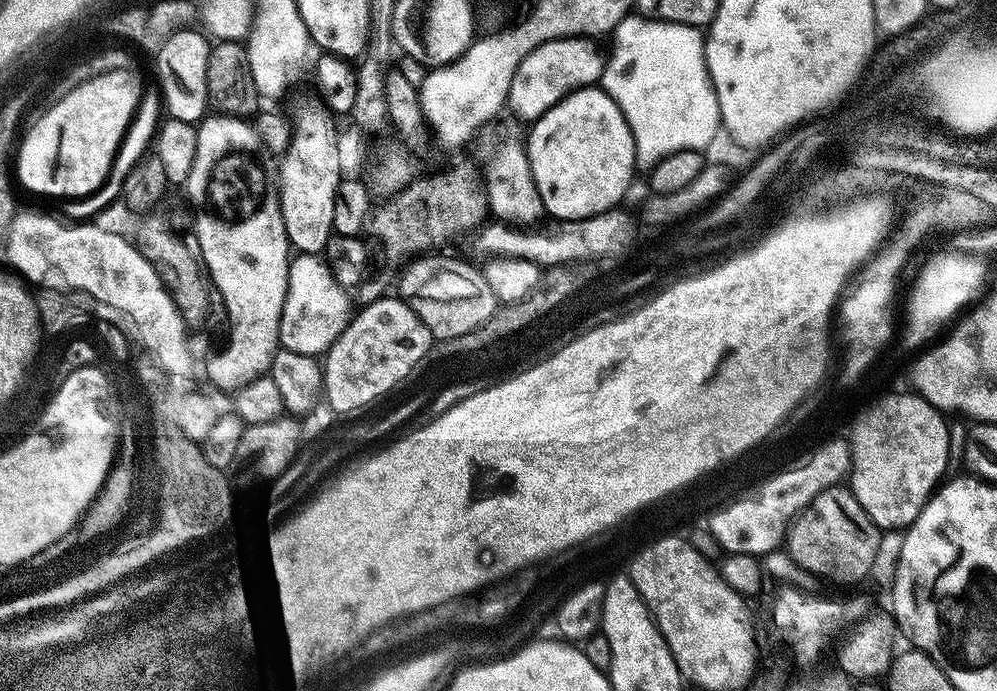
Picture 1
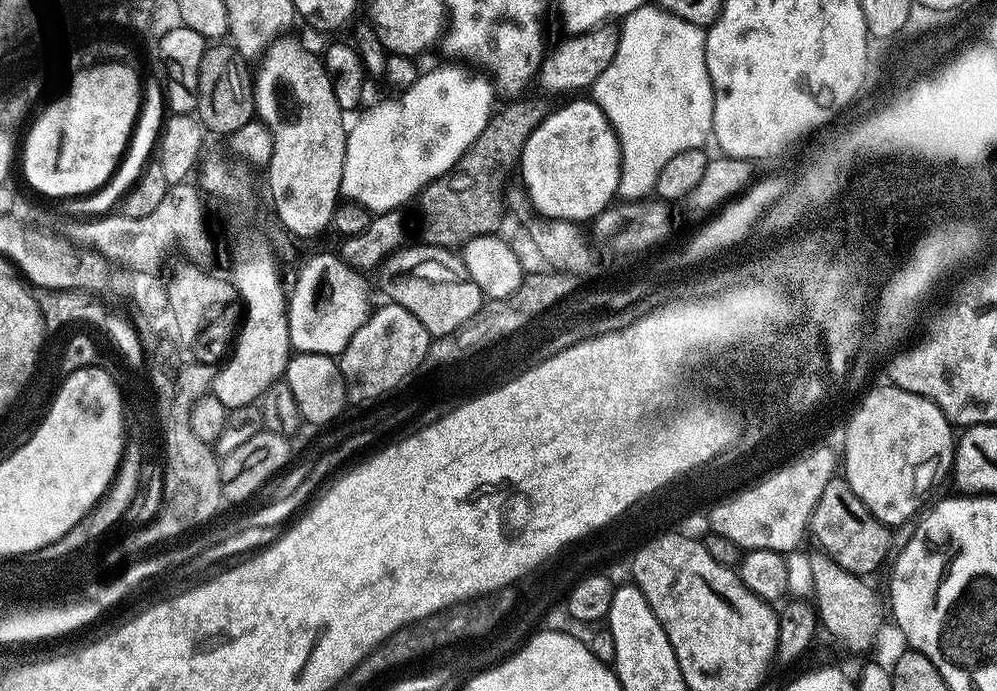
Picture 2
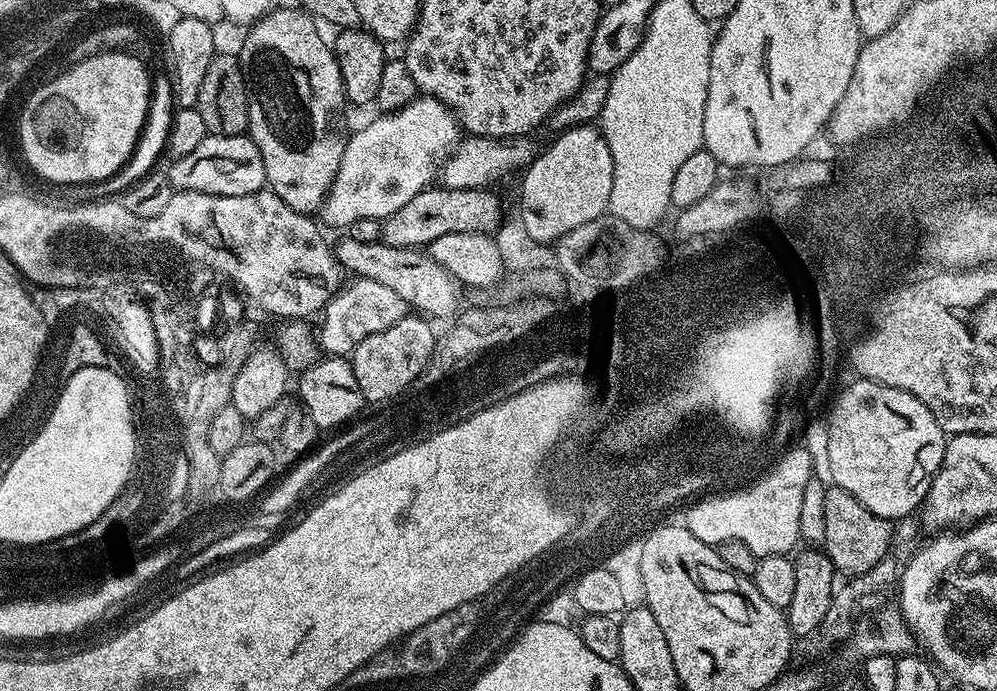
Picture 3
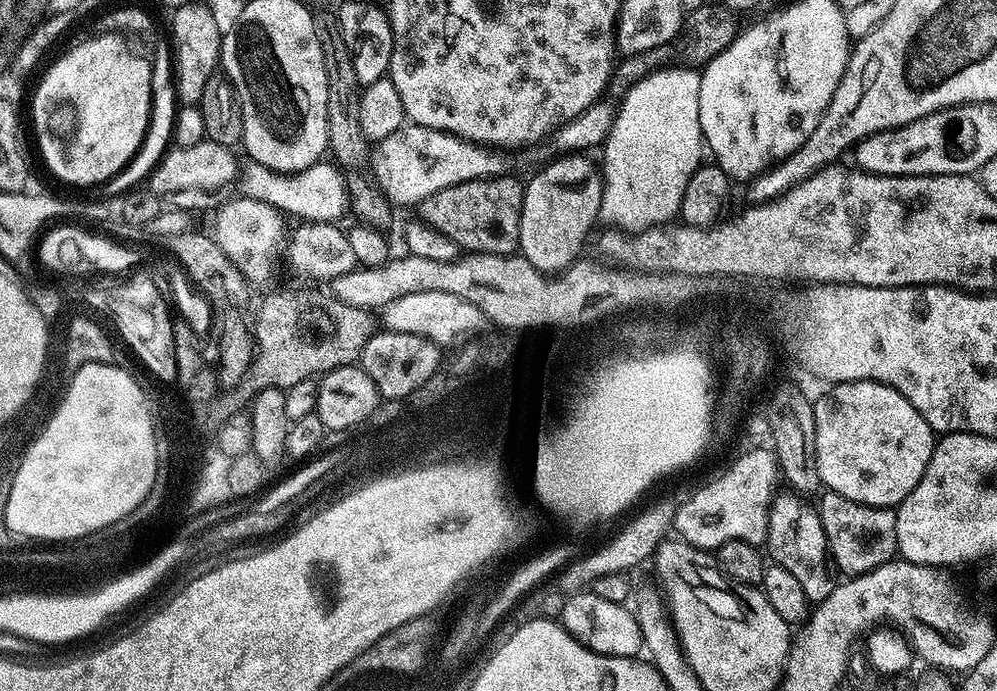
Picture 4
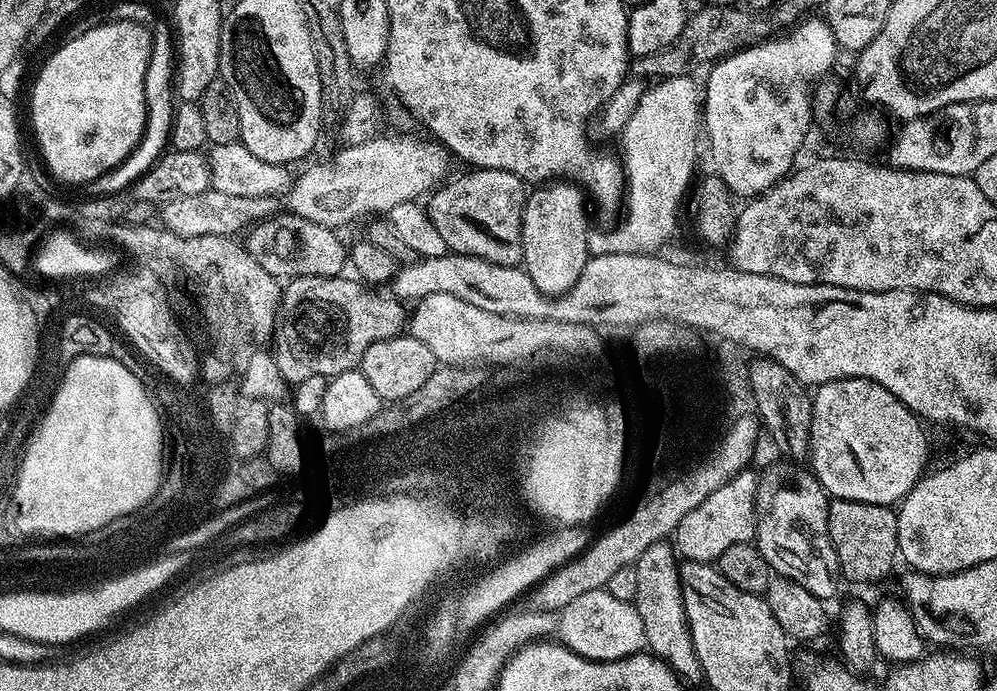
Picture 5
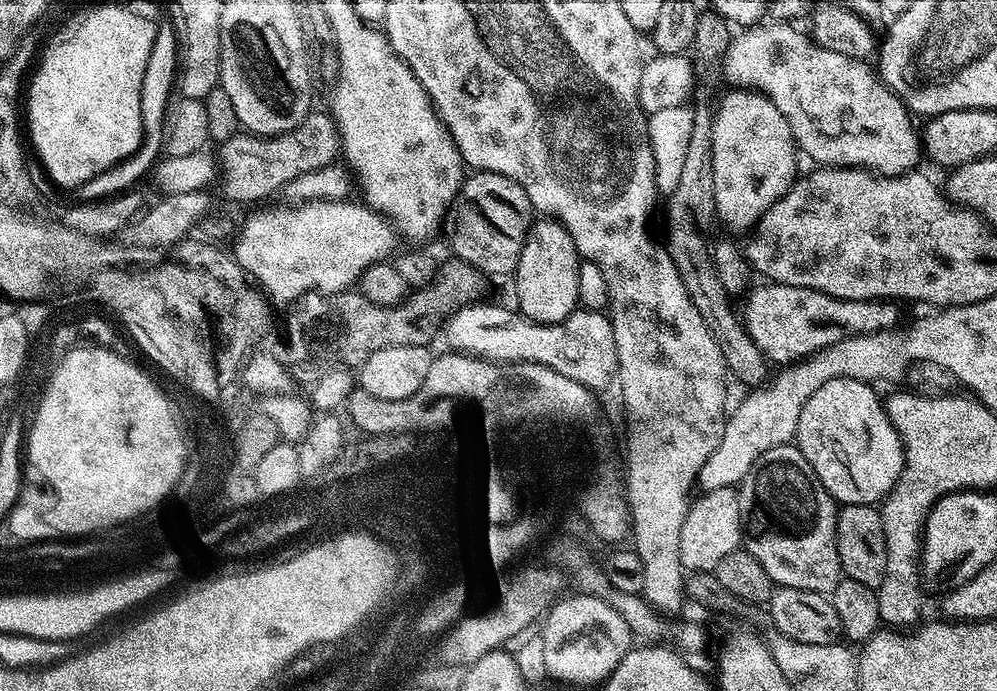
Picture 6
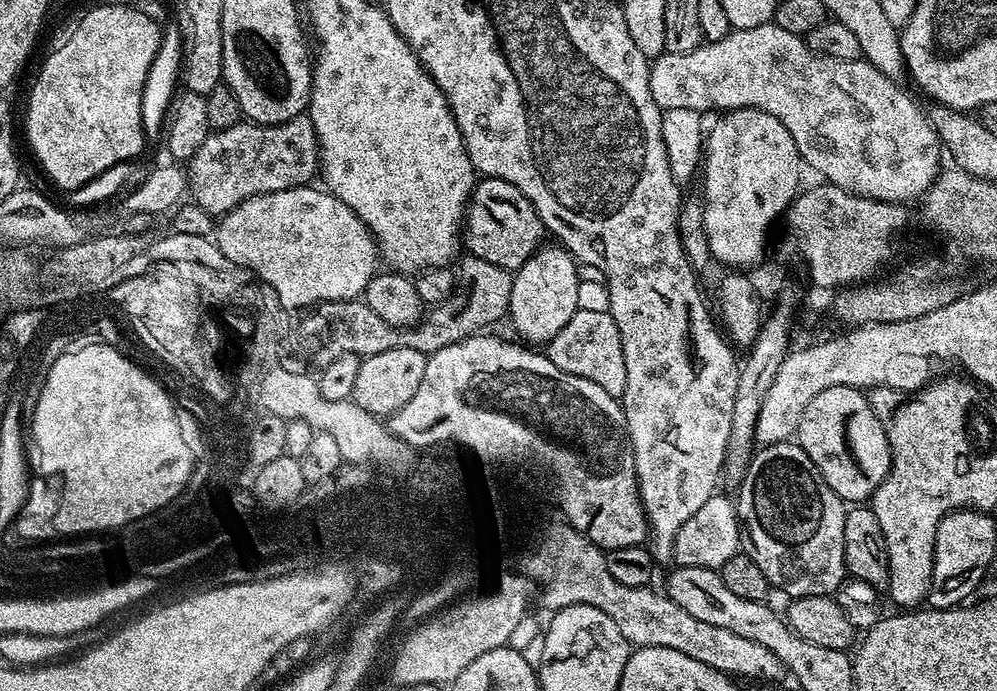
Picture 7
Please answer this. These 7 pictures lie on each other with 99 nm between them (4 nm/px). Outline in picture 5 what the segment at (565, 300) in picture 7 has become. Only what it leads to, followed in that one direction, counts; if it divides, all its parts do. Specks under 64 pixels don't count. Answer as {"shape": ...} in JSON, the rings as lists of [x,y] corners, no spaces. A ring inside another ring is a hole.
{"shape":[[[545,182],[535,189],[536,192],[524,202],[524,221],[522,222],[522,246],[524,247],[524,271],[530,274],[534,286],[543,296],[560,296],[569,292],[578,282],[578,274],[590,258],[588,252],[588,212],[584,209],[586,193],[581,185],[575,182]]]}

